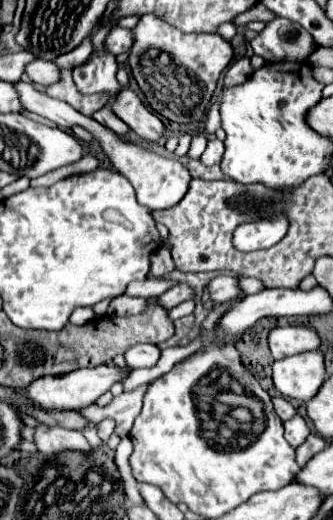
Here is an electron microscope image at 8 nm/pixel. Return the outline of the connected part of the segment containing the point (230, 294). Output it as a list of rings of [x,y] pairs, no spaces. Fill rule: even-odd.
[[[222,274],[216,276],[208,282],[208,292],[210,292],[210,300],[220,304],[220,302],[228,302],[232,298],[238,296],[246,296],[240,288],[238,288],[238,278],[230,276],[230,274]]]

